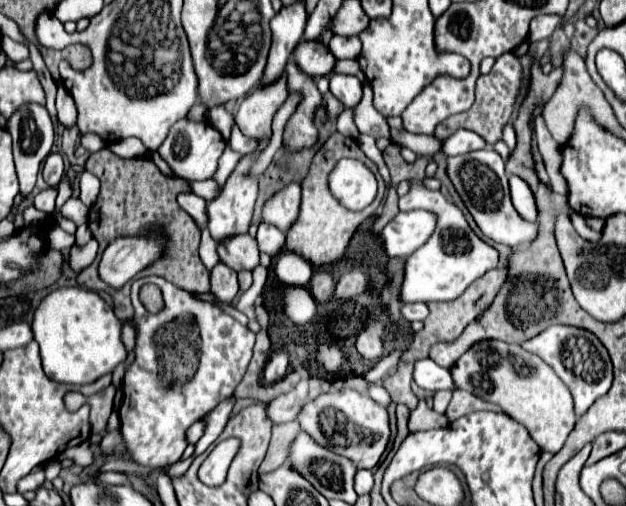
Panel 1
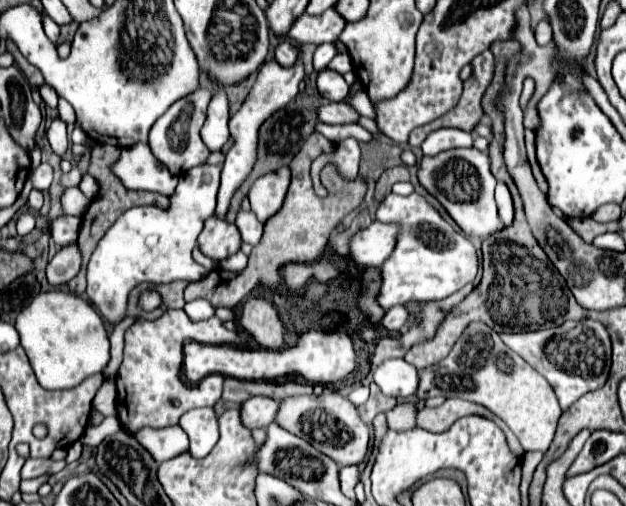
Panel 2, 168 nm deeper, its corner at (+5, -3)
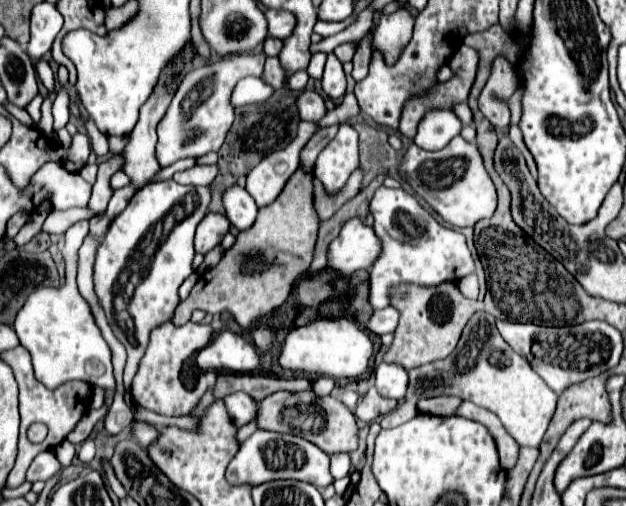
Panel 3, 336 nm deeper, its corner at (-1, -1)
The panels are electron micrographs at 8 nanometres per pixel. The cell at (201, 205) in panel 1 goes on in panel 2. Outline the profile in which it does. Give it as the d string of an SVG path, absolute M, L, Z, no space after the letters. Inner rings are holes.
M144 143L122 149L114 173L128 189L156 191L166 197L174 195L178 177L174 177L158 159L152 155L150 147Z

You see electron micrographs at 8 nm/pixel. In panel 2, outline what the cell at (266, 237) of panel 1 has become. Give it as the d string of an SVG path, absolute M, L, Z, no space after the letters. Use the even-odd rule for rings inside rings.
M240 211L236 217L236 225L242 233L242 241L250 243L250 245L258 245L258 241L262 239L262 229L264 225L254 217L252 211Z

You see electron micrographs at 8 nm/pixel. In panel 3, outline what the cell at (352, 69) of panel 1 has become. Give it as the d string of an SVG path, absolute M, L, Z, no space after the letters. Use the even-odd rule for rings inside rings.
M344 43L344 45L338 45L338 47L334 49L334 55L336 55L342 63L346 63L346 61L352 61L354 51L356 51L356 43Z

